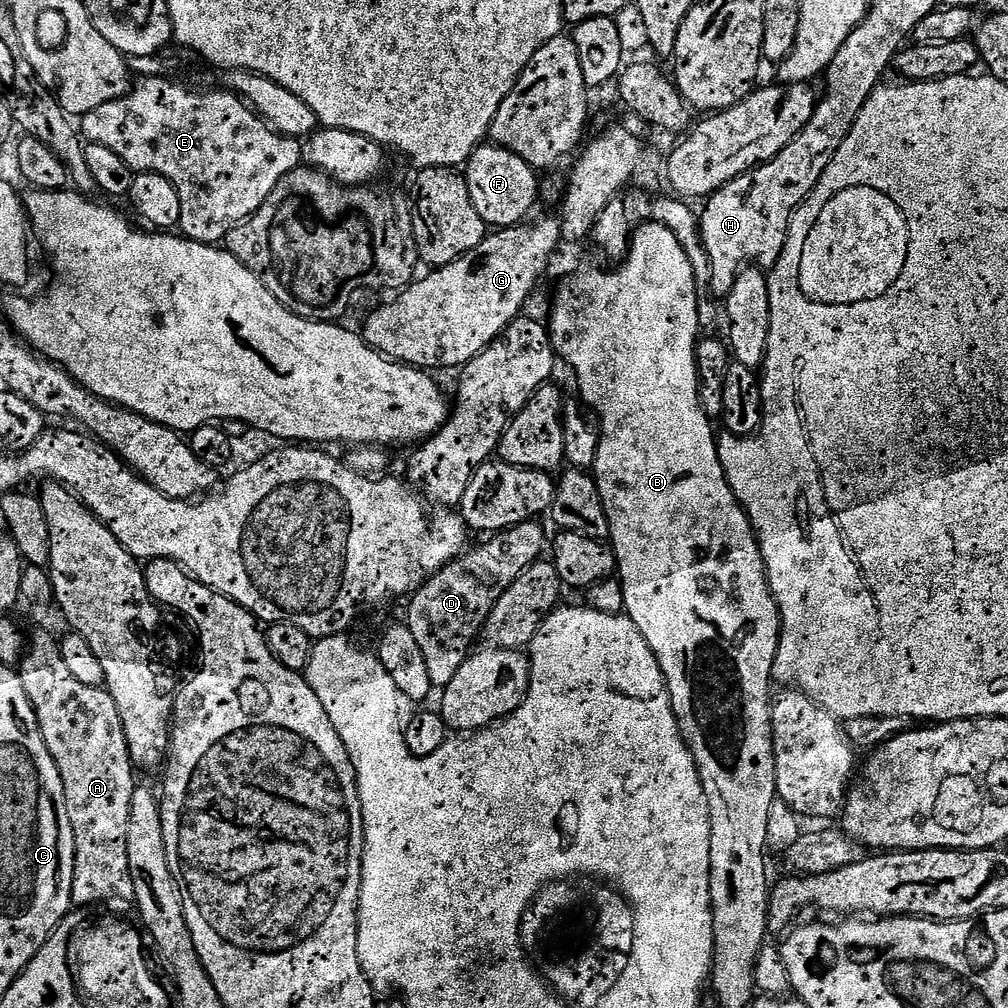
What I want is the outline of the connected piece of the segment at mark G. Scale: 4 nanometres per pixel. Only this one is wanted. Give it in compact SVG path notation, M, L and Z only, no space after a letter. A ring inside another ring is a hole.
M559 219L540 220L533 228L524 227L528 226L493 231L462 258L429 271L429 276L421 275L397 295L400 296L397 300L374 309L362 329L368 347L381 352L389 360L408 364L411 368L463 369L483 348L498 339L507 324L525 311L524 303L527 302L528 295L535 290L540 275L547 270L548 259L555 254L556 247L561 247Z

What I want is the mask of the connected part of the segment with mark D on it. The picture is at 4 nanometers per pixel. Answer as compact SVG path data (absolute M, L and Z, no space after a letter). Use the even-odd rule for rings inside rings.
M527 520L521 524L515 524L505 532L497 532L489 535L485 544L480 544L477 548L469 547L460 553L455 560L438 570L421 588L411 593L408 604L408 618L406 625L410 633L414 634L414 639L418 642L418 647L422 650L422 655L426 658L427 673L430 674L430 682L433 689L442 690L458 674L458 666L470 655L471 646L484 631L484 623L494 610L494 602L506 594L506 590L529 568L531 564L537 563L541 559L540 551L545 551L544 528L536 520Z

